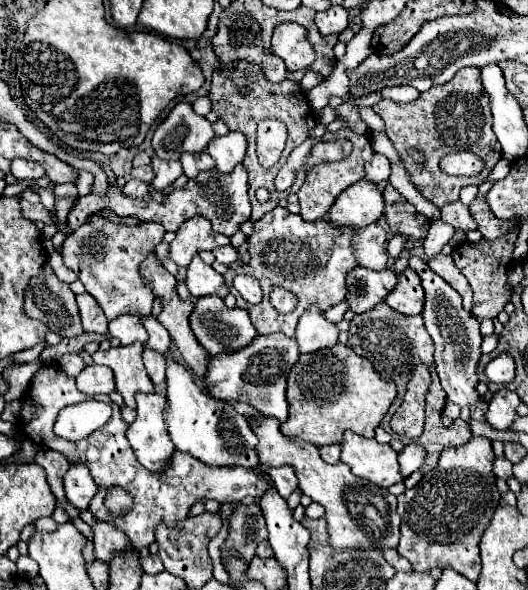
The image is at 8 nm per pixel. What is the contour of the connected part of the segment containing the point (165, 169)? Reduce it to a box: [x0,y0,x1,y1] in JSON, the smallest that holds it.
[150,155,182,191]

